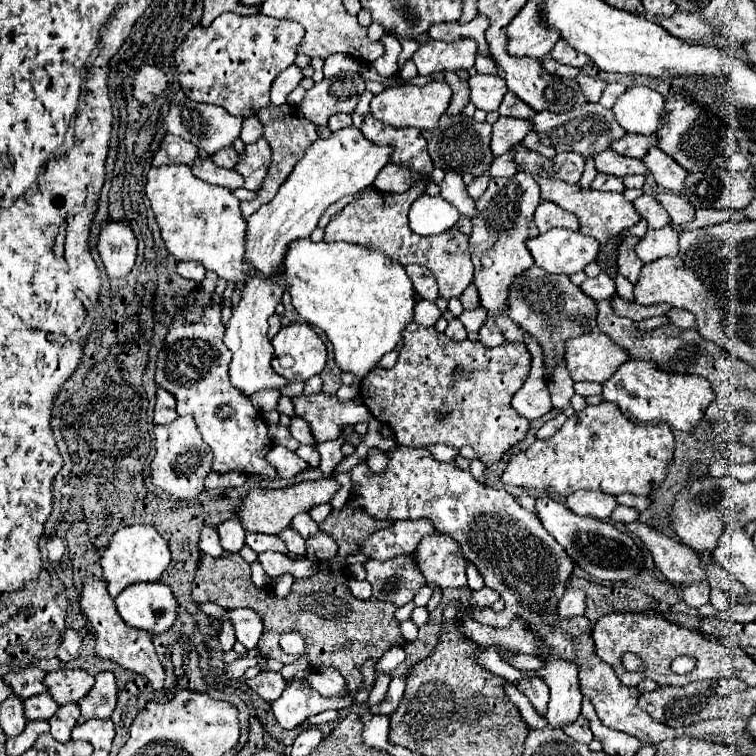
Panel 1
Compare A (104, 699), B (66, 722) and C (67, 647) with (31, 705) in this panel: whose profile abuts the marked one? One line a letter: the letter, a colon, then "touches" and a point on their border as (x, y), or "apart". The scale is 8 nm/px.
A: apart
B: touches (54, 713)
C: apart

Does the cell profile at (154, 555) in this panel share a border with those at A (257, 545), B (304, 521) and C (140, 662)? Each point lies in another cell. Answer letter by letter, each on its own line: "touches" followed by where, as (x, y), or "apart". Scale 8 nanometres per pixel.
A: apart
B: apart
C: touches (107, 586)

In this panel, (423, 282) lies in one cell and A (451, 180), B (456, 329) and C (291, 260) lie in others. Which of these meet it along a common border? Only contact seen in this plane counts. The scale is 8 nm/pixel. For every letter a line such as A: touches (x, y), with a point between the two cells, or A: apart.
A: apart
B: apart
C: touches (410, 279)

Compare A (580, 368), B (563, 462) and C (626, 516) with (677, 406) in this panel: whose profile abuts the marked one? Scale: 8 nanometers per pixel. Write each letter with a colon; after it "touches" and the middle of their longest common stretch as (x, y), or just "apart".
A: touches (615, 370)
B: touches (633, 420)
C: apart

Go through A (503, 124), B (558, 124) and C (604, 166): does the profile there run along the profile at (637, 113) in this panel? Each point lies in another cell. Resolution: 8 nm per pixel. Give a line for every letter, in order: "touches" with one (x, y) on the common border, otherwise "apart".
A: apart
B: touches (618, 122)
C: apart

